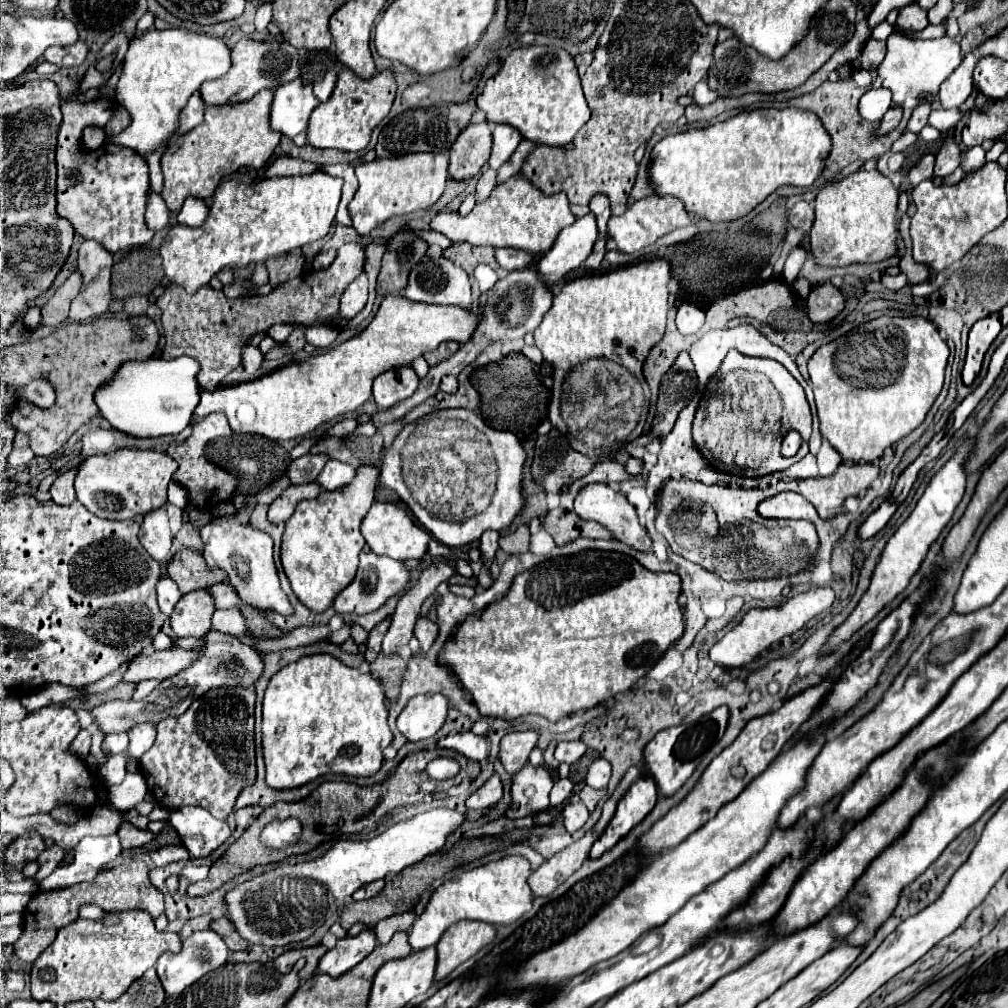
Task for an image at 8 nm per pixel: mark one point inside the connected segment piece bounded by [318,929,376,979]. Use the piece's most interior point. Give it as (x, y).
(349, 951)

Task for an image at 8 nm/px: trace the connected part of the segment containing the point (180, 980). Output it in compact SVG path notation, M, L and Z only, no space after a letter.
M208 929L208 931L198 931L198 933L190 935L188 939L184 939L180 953L164 953L156 961L156 971L158 971L158 977L160 977L164 991L168 995L180 995L186 987L196 983L206 973L222 967L228 961L228 957L230 957L230 949L228 949L224 937L218 935L216 931Z

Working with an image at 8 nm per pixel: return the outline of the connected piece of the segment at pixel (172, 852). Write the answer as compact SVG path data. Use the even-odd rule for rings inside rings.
M168 845L168 847L160 847L160 849L152 851L150 857L152 857L156 867L164 867L164 865L174 863L174 861L186 861L186 859L190 859L190 853L182 845Z

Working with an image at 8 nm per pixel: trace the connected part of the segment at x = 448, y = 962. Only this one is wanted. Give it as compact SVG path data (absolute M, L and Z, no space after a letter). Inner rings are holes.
M462 921L462 925L454 925L442 941L438 941L438 965L436 965L436 983L440 983L446 975L450 975L462 961L476 955L482 947L492 943L496 935L494 925L478 925L478 921Z

